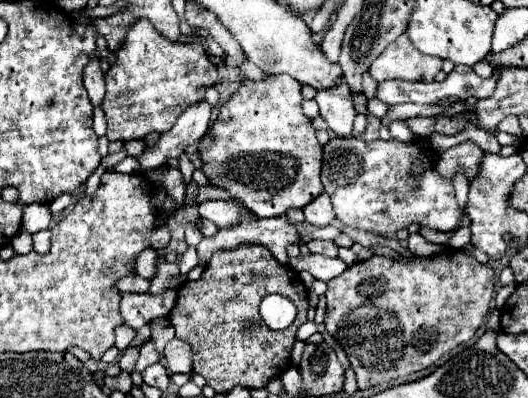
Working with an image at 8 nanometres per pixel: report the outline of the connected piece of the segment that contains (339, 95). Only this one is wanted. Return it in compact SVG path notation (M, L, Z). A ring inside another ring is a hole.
M341 78L341 82L327 90L317 90L315 102L319 104L319 112L323 120L329 124L329 128L337 136L349 136L353 130L353 118L355 108L351 102L351 92L347 82Z

